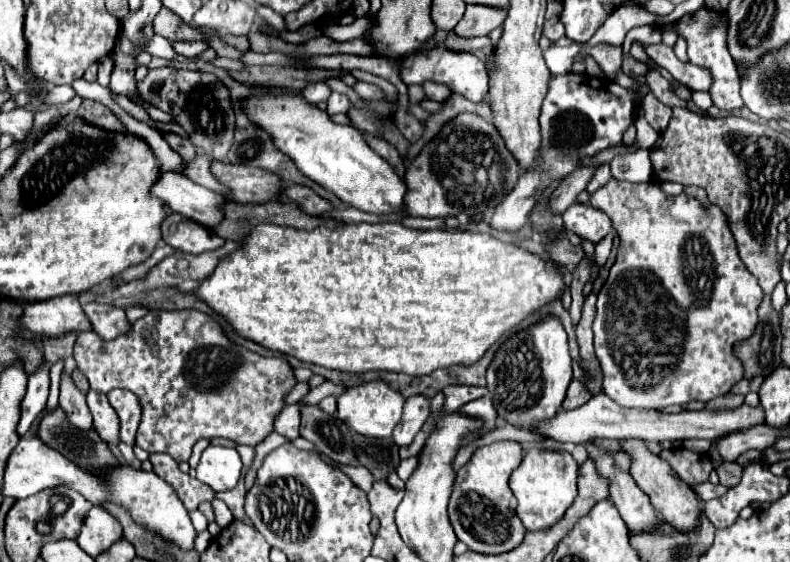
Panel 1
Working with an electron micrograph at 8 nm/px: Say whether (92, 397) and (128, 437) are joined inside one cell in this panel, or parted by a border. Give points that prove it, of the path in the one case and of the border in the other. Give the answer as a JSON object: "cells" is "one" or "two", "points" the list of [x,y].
{"cells":"two","points":[[107,394],[111,407],[115,409],[120,419],[120,441]]}

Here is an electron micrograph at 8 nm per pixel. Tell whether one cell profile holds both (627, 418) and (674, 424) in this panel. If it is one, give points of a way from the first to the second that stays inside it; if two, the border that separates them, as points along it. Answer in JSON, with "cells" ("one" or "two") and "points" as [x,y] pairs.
{"cells":"one","points":[[650,425]]}

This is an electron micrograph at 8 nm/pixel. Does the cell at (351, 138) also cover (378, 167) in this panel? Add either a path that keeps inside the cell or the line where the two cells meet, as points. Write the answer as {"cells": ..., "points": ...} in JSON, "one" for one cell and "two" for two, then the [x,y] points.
{"cells":"one","points":[[362,155]]}

